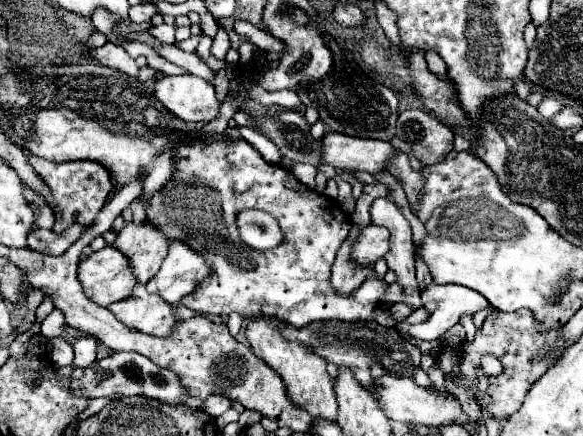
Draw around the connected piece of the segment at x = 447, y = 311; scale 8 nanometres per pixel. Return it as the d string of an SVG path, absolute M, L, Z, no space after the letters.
M457 284L435 286L431 292L431 300L437 302L437 310L431 314L431 318L413 326L401 322L403 332L409 332L413 338L435 340L441 338L463 316L475 316L479 310L491 306L481 294Z

